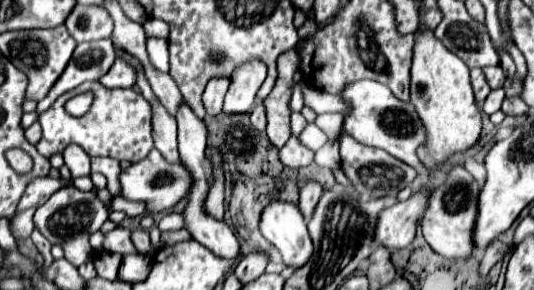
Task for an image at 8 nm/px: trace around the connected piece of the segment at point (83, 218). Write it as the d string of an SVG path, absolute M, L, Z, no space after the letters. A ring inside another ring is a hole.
M74 186L60 188L54 196L48 198L34 214L34 226L50 240L50 244L60 244L64 248L64 256L70 264L80 266L92 258L92 248L88 244L88 234L96 232L108 220L108 208L98 200L94 192L82 192ZM68 204L70 204L70 222L68 222Z

